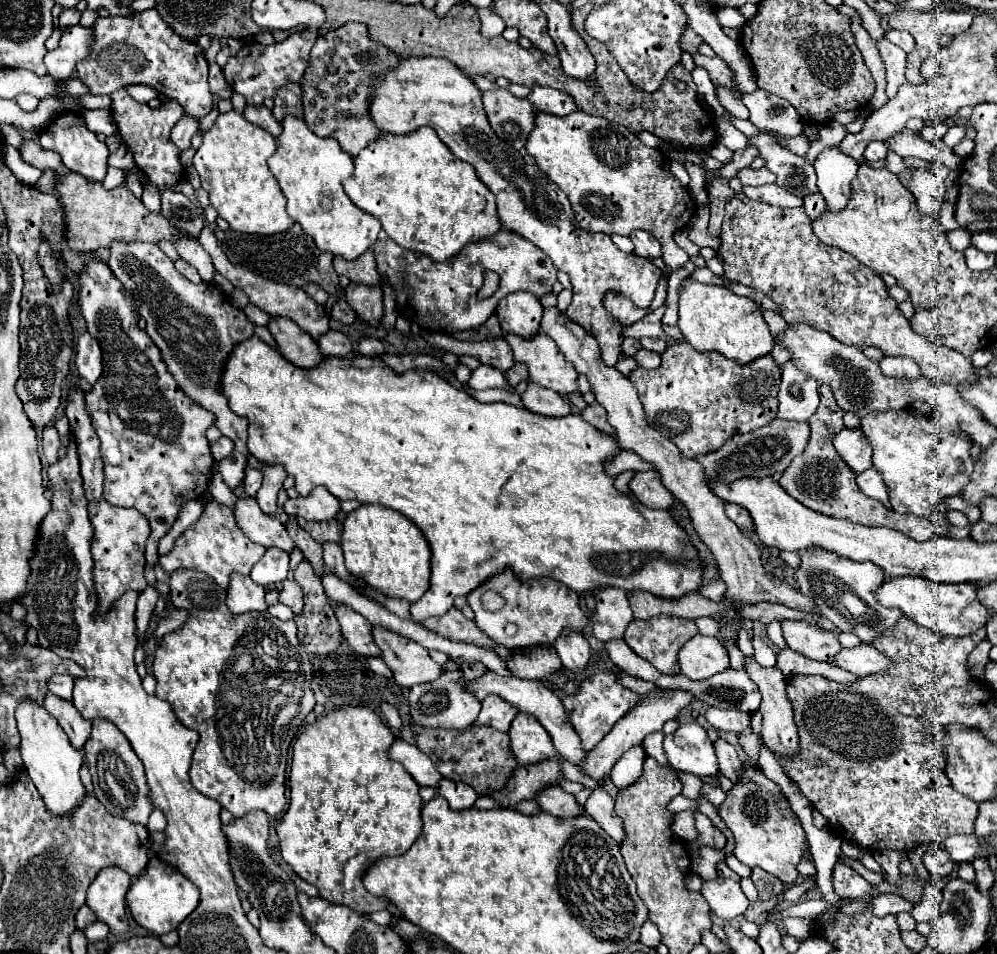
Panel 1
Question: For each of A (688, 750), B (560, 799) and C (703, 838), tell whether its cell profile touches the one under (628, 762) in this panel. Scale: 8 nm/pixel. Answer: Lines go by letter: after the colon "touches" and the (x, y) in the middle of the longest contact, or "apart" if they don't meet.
A: apart
B: apart
C: apart

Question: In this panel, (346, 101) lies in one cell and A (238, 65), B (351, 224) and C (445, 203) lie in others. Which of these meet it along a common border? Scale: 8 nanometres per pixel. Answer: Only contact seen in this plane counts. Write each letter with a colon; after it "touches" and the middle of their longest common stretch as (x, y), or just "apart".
A: touches (309, 59)
B: touches (327, 136)
C: touches (367, 144)

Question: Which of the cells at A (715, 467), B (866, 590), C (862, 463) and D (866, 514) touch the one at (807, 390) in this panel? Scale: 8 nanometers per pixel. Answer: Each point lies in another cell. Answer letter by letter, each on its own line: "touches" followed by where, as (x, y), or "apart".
A: touches (791, 420)
B: apart
C: apart
D: touches (818, 403)

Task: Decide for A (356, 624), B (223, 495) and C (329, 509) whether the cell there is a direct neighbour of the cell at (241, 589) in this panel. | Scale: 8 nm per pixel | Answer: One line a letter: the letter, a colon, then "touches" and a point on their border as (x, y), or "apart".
A: apart
B: apart
C: apart

